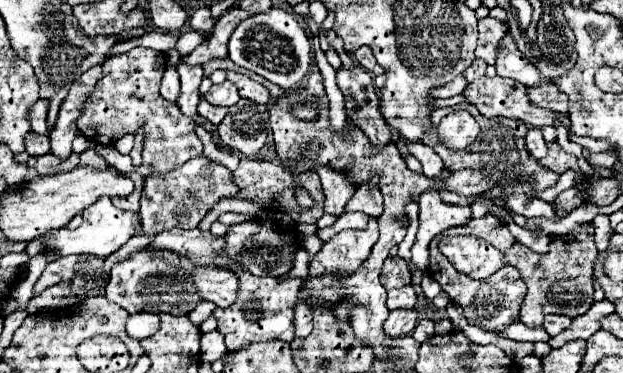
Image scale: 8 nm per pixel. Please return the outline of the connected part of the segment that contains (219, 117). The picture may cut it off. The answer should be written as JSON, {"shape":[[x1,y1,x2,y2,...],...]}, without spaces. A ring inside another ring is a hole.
{"shape":[[204,98,200,100,200,104,198,104,198,114,200,116,204,116,206,120,210,120,212,124,220,124,222,120,224,120,224,116,228,114,228,108,220,108,220,106,212,106,212,104,208,104]]}

